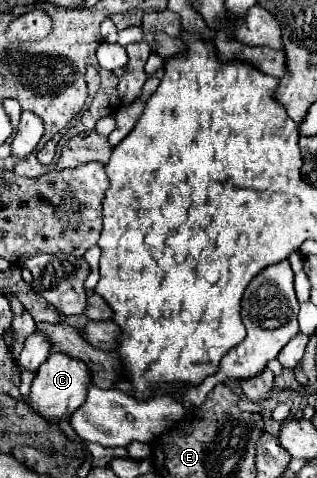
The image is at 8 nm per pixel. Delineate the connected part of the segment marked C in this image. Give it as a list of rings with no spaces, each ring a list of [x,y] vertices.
[[[54,353],[46,359],[46,363],[42,363],[42,367],[38,367],[36,377],[32,381],[32,387],[30,387],[30,393],[26,397],[26,403],[30,409],[34,409],[34,413],[38,417],[42,417],[50,425],[54,425],[62,419],[66,419],[66,421],[70,419],[74,409],[78,409],[86,401],[88,387],[90,387],[88,367],[84,363],[68,357],[68,355]]]

